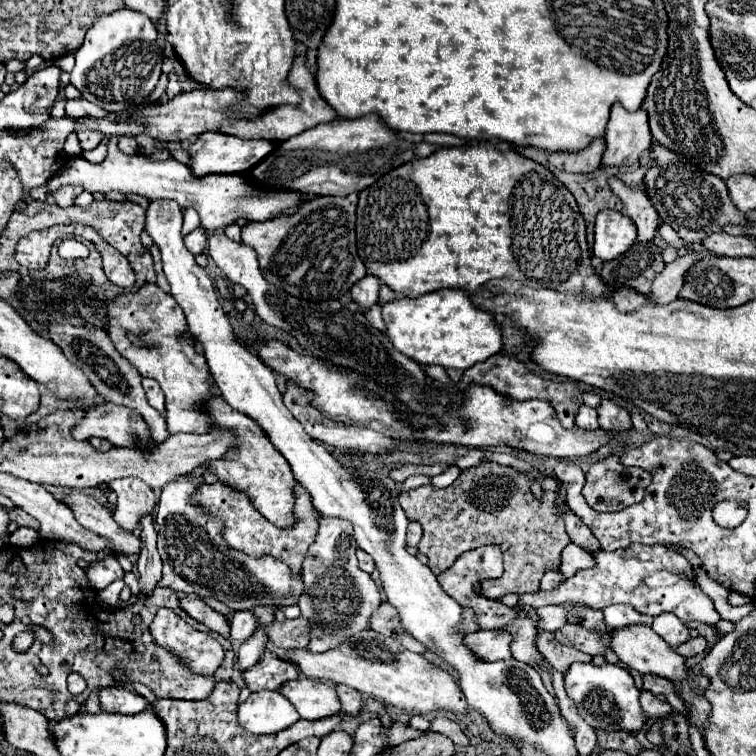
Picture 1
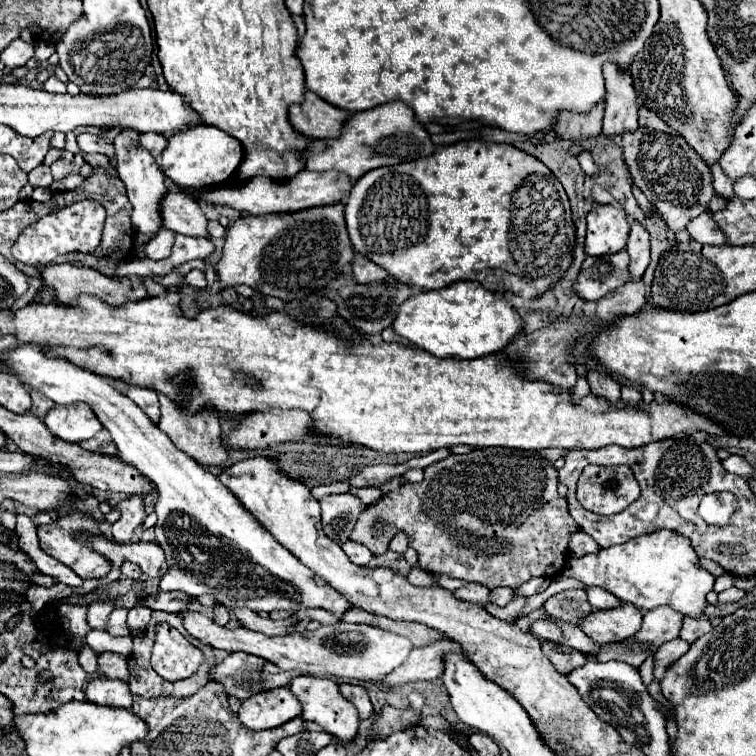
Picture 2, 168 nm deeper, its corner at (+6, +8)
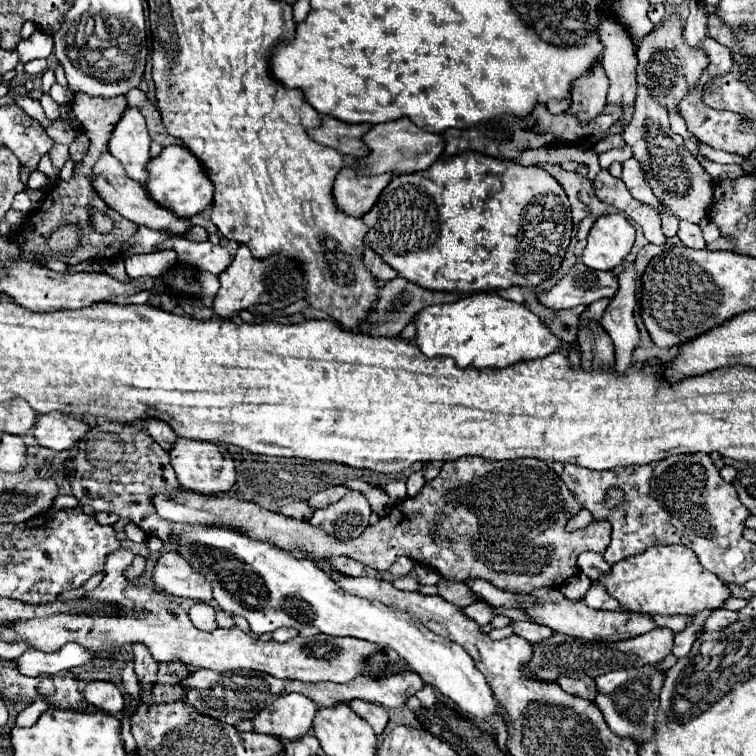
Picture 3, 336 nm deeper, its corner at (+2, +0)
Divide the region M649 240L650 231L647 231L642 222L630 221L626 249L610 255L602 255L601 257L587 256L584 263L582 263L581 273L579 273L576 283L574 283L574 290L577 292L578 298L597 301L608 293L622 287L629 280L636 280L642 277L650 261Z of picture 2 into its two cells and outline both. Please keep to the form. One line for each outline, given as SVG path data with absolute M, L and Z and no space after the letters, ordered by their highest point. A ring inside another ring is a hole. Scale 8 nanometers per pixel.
M630 221L630 232L626 250L630 257L631 280L639 279L645 273L650 259L650 231L647 231L642 222Z
M626 249L601 257L587 256L574 290L578 298L597 301L631 280L630 257Z

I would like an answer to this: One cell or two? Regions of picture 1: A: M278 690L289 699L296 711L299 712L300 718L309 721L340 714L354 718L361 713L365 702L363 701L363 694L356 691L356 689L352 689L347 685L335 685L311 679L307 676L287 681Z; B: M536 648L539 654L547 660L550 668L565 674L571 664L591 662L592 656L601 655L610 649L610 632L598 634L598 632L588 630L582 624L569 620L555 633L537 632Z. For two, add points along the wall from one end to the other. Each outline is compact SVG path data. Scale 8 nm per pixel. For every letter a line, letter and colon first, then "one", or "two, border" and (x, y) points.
A: two, border (336, 685), (336, 695), (344, 714)
B: two, border (551, 634), (558, 642), (570, 645), (591, 656)

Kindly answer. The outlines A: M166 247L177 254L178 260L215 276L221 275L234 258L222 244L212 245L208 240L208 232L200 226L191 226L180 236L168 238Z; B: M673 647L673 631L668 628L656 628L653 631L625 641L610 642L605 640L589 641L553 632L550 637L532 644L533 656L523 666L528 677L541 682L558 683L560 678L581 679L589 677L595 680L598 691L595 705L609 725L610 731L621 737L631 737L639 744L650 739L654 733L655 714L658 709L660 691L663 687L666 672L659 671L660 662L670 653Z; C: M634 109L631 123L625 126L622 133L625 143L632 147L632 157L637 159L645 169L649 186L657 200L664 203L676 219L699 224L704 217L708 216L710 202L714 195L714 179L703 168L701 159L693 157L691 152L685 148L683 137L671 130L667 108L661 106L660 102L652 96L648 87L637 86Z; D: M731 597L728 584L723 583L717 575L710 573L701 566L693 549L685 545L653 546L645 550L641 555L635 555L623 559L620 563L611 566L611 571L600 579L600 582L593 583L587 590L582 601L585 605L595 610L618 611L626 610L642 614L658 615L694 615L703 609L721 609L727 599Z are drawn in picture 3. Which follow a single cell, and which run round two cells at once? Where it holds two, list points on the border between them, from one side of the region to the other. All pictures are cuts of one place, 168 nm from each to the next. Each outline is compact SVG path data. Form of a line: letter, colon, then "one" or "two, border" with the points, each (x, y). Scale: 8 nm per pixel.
A: two, border (179, 236), (196, 241), (207, 240)
B: two, border (659, 663), (631, 665), (604, 672), (594, 679)
C: one
D: two, border (600, 581), (611, 595), (622, 609)

